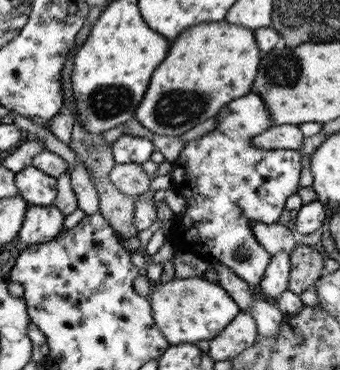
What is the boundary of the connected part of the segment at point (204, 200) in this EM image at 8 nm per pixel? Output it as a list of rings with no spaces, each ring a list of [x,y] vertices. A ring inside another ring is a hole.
[[[249,92],[245,96],[232,100],[215,117],[218,120],[217,126],[196,140],[187,142],[173,162],[170,187],[179,196],[183,196],[187,210],[183,211],[180,216],[177,215],[177,223],[172,226],[172,229],[166,235],[166,240],[171,241],[175,253],[193,252],[197,256],[214,259],[228,266],[252,287],[256,287],[262,275],[265,274],[265,269],[270,263],[272,254],[269,254],[267,249],[255,238],[252,224],[255,221],[265,224],[277,223],[281,212],[286,208],[287,198],[291,194],[297,193],[300,188],[301,152],[289,149],[269,151],[253,146],[252,140],[258,134],[273,126],[268,108],[256,92]],[[241,247],[247,248],[250,255],[247,259],[236,261],[234,254]]]

